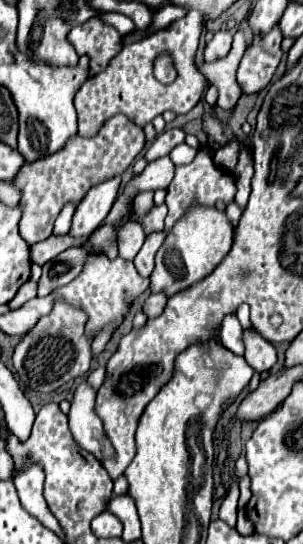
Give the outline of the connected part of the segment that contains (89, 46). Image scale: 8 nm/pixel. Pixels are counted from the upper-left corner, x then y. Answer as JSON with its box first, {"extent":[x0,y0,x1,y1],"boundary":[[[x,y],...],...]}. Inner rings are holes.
{"extent":[68,18,122,76],"boundary":[[[92,18],[70,30],[68,40],[74,44],[78,56],[90,58],[90,74],[96,76],[108,68],[112,56],[122,50],[122,36],[110,24],[100,24]]]}

